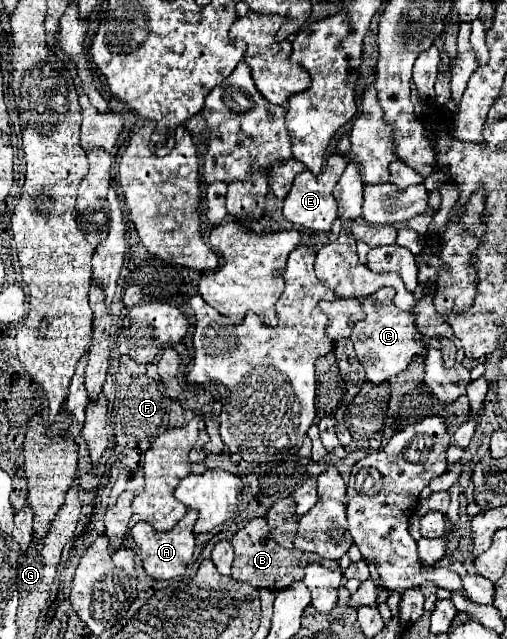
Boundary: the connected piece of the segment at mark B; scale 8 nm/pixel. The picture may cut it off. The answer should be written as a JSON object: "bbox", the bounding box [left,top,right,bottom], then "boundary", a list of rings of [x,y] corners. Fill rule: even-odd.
{"bbox":[232,518,340,590],"boundary":[[[254,518],[254,520],[250,520],[242,530],[236,532],[236,536],[232,538],[232,546],[234,546],[234,552],[236,552],[234,566],[232,566],[232,578],[240,580],[240,582],[254,584],[256,588],[262,588],[262,586],[266,586],[270,590],[274,590],[274,588],[276,590],[288,588],[292,582],[302,580],[302,574],[304,574],[304,568],[306,568],[308,562],[310,564],[312,562],[324,564],[330,570],[338,570],[340,568],[336,560],[324,560],[322,556],[308,554],[308,552],[302,552],[298,548],[292,548],[292,550],[282,548],[270,536],[270,528],[268,528],[266,518]]]}

